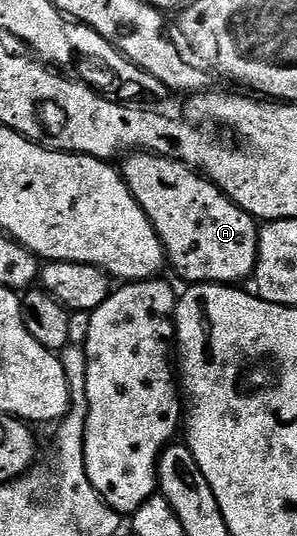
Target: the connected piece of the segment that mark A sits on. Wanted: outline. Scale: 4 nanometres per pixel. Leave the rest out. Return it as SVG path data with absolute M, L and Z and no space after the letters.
M148 152L130 153L125 160L119 173L165 246L171 270L173 266L189 284L241 284L244 278L254 277L259 226L248 212L240 210L208 178L183 162Z

